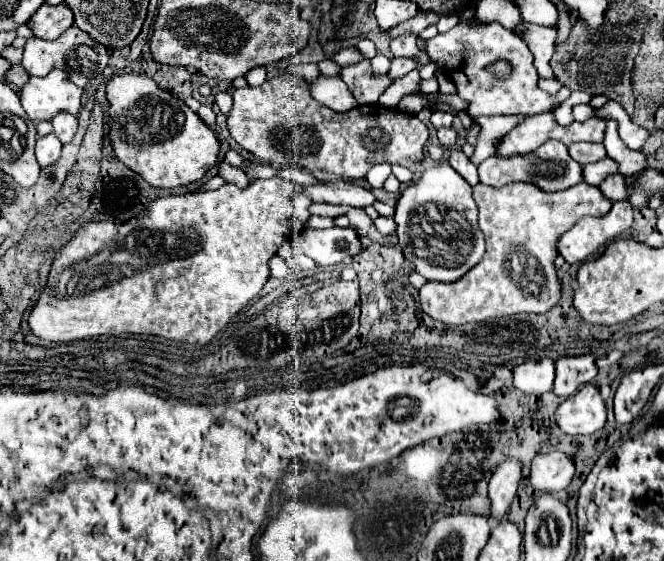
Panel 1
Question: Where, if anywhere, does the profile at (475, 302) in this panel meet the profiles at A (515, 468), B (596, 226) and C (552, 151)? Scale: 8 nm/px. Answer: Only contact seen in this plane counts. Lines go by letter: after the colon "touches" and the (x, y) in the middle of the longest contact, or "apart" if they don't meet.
A: apart
B: touches (576, 222)
C: touches (531, 183)

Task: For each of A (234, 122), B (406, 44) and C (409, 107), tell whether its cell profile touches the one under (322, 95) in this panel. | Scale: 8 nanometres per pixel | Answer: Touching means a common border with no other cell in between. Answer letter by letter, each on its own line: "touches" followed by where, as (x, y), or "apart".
A: touches (327, 106)
B: apart
C: apart

